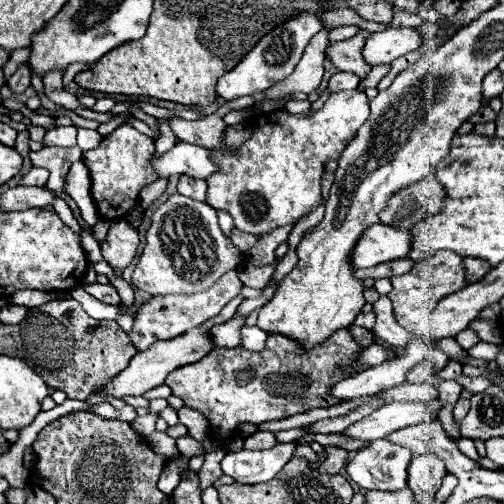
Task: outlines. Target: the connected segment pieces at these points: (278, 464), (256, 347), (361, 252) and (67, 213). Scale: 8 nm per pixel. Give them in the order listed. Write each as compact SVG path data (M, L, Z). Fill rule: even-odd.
M293 442L277 444L275 448L261 452L251 452L251 450L229 452L221 462L221 470L223 474L231 476L239 484L268 482L271 478L275 478L275 474L289 462L291 458L289 446L293 446L295 450L297 444Z
M243 326L243 344L247 350L251 352L259 352L265 348L265 340L267 336L261 334L261 330L257 326Z
M373 224L357 240L357 248L351 250L351 266L369 268L389 260L405 258L411 248L411 232L391 228L385 224Z
M57 198L52 204L52 207L61 218L61 220L71 228L77 237L81 239L81 226L77 219L74 217L67 203L63 199Z

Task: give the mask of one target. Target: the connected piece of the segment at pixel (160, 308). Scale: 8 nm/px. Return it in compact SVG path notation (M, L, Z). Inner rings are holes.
M231 270L231 272L225 272L221 276L221 280L217 280L217 284L211 286L207 292L187 294L187 296L155 296L155 298L149 298L147 302L143 302L139 306L139 310L133 316L133 328L129 332L129 340L137 350L147 350L157 340L175 338L175 336L191 330L193 326L199 326L205 320L217 316L219 310L229 300L233 300L241 288L243 288L243 284L237 278L237 272Z

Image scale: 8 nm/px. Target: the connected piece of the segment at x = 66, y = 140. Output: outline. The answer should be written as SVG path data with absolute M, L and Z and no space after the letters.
M75 126L53 128L53 130L45 132L43 146L75 146L75 136L77 136Z

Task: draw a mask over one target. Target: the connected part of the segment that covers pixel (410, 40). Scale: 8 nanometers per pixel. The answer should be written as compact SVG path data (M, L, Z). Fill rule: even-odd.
M387 28L369 34L363 46L363 58L369 66L391 64L395 58L405 56L421 46L423 36L415 28Z

